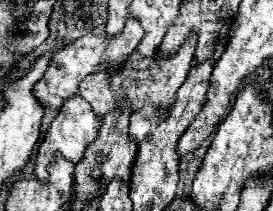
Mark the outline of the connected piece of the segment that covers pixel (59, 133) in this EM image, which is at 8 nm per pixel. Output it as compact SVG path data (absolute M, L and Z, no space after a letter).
M80 95L64 101L64 105L58 109L56 117L52 119L52 125L50 125L50 129L48 129L44 141L40 143L40 149L38 149L38 157L36 157L36 175L38 175L38 179L48 181L46 167L58 155L62 155L68 161L80 161L84 157L86 147L96 139L98 129L100 129L100 117L92 111L88 101L84 101Z

